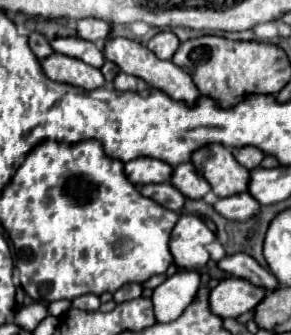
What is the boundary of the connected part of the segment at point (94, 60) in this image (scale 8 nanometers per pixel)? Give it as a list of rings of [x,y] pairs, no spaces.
[[[69,36],[69,38],[55,38],[49,42],[51,48],[59,54],[65,54],[65,56],[71,56],[71,58],[79,58],[95,68],[101,68],[103,62],[105,62],[105,56],[103,52],[89,40],[83,40],[83,38],[77,38],[77,36]]]

